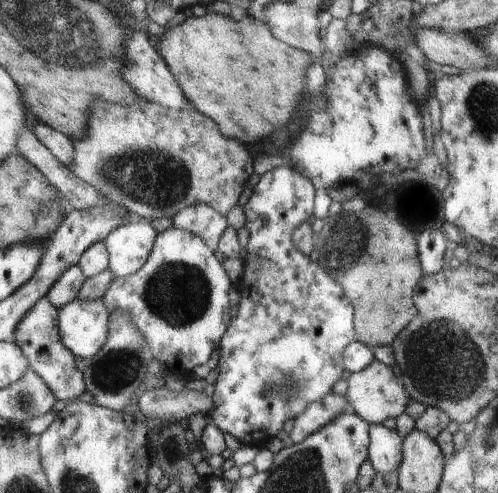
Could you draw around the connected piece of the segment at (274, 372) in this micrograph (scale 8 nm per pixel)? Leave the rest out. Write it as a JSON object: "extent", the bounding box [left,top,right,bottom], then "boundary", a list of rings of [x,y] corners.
{"extent":[208,166,356,446],"boundary":[[[292,166],[271,169],[260,175],[259,182],[253,188],[252,195],[246,204],[244,204],[246,222],[245,227],[250,231],[247,246],[243,249],[243,269],[250,278],[237,293],[238,308],[236,320],[232,320],[226,334],[223,336],[222,346],[220,347],[220,358],[217,365],[219,375],[217,382],[211,387],[209,399],[211,400],[211,410],[208,412],[209,422],[216,425],[223,433],[229,432],[242,445],[254,446],[255,444],[266,444],[268,438],[276,436],[284,428],[284,422],[288,418],[296,418],[307,410],[312,403],[318,403],[328,396],[332,386],[342,378],[344,372],[343,356],[345,349],[350,344],[356,342],[356,332],[352,326],[352,304],[350,299],[344,296],[340,284],[332,278],[332,274],[318,262],[310,260],[309,255],[300,252],[293,238],[296,226],[306,222],[312,214],[312,204],[314,202],[314,187],[312,181],[305,177],[300,171],[292,170]]]}

